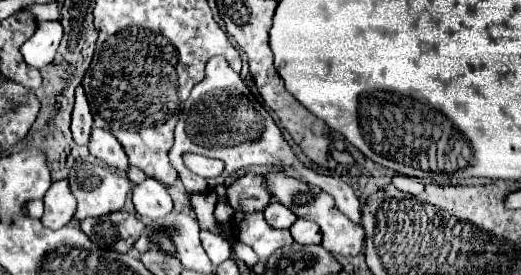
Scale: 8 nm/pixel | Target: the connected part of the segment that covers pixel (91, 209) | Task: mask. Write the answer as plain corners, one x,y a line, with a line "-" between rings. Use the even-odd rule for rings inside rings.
76,164
70,174
68,174
68,184
70,184
70,192
76,196
78,200
78,208
74,214
74,220
82,222
88,216
104,216
104,214
112,214
122,210
128,190
132,188
132,182
128,180
126,174
98,166
98,164
-
102,192
102,194
100,194

